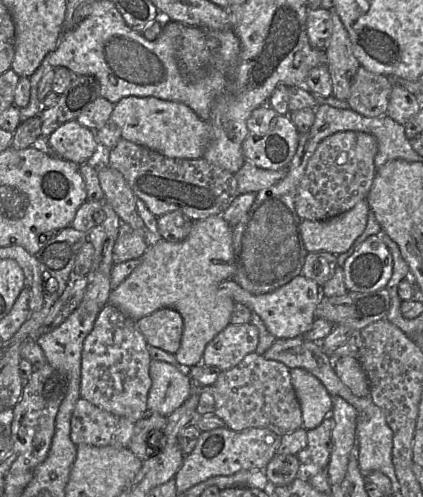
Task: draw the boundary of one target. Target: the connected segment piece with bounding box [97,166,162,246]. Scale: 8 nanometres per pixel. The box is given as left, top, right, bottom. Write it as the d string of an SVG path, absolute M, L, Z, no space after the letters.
M106 166L98 169L97 174L104 199L115 210L121 222L139 232L147 246L160 241L162 237L158 232L157 217L133 193L121 173Z

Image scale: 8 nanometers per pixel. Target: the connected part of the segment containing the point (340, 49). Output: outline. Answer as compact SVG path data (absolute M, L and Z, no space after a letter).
M334 7L330 9L330 17L332 32L325 52L332 95L339 100L347 100L360 63L353 53L349 35Z

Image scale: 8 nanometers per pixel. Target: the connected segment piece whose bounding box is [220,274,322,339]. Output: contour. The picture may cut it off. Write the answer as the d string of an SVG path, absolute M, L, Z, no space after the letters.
M303 274L295 277L284 286L266 294L254 295L240 287L234 280L220 284L220 291L230 296L235 303L241 303L256 312L265 323L268 331L276 339L292 339L304 335L316 319L316 307L322 297L322 287Z

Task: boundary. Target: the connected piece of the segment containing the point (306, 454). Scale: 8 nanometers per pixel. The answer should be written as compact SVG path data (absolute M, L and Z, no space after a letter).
M330 414L319 426L307 430L307 446L297 454L301 467L315 465L326 470L332 451L333 428L334 419Z

